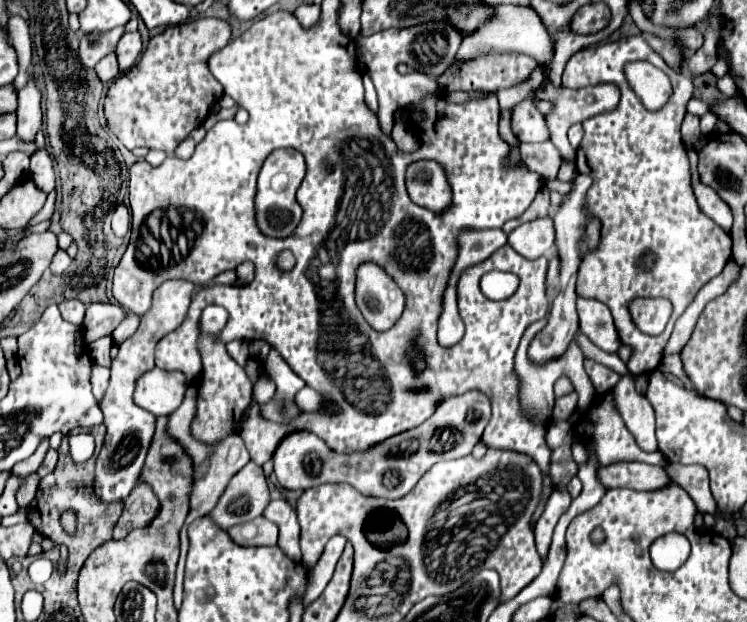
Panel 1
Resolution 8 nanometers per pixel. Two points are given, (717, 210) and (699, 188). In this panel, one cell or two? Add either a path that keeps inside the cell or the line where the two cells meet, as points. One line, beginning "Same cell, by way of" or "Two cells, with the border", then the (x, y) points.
Same cell, by way of (714, 211)

